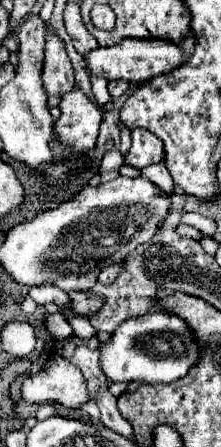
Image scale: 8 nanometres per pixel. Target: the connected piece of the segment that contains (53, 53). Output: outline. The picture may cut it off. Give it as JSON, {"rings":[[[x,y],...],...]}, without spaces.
{"rings":[[[45,34],[47,48],[45,48],[45,70],[43,82],[49,96],[63,96],[73,90],[73,66],[65,52],[65,44],[57,34]]]}

